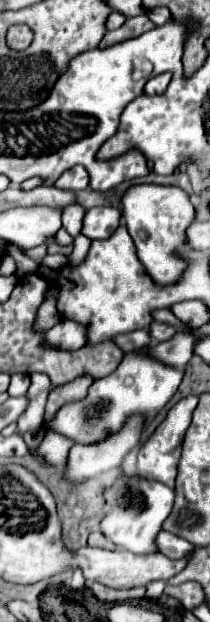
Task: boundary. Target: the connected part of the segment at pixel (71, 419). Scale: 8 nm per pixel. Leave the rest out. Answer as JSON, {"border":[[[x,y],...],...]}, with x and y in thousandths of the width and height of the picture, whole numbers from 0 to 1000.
{"border":[[[690,561],[605,568],[595,580],[576,580],[557,596],[538,596],[490,609],[443,613],[414,638],[310,648],[224,680],[224,690],[386,715],[500,709],[529,696],[567,696],[624,667],[662,667],[690,680],[719,680],[738,667],[833,635],[862,606],[871,596],[805,593],[795,587],[767,587],[719,574],[690,574]]]}

